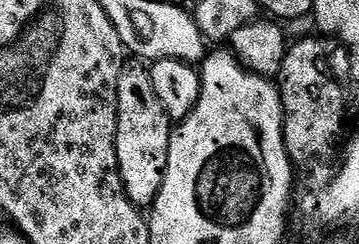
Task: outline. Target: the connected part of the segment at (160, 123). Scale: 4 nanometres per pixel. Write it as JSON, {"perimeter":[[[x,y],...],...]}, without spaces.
{"perimeter":[[[140,61],[125,62],[118,77],[116,152],[124,188],[132,203],[150,205],[155,201],[164,180],[173,130],[173,120],[168,118],[166,109],[162,109],[158,93],[154,93],[154,81],[150,81],[149,68]]]}

